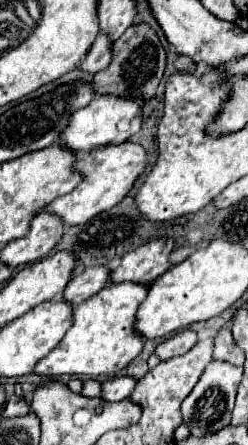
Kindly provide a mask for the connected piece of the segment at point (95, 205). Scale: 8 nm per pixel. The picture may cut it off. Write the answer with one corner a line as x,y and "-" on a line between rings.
120,143
120,145
110,145
102,149
94,149
88,153
78,153
76,169
84,175
84,181
68,195
54,199
44,211
50,211
58,215
66,225
80,225
86,223
90,217
108,211
108,207
114,207
128,195
132,189
134,181
144,173
148,163
146,149
138,143

